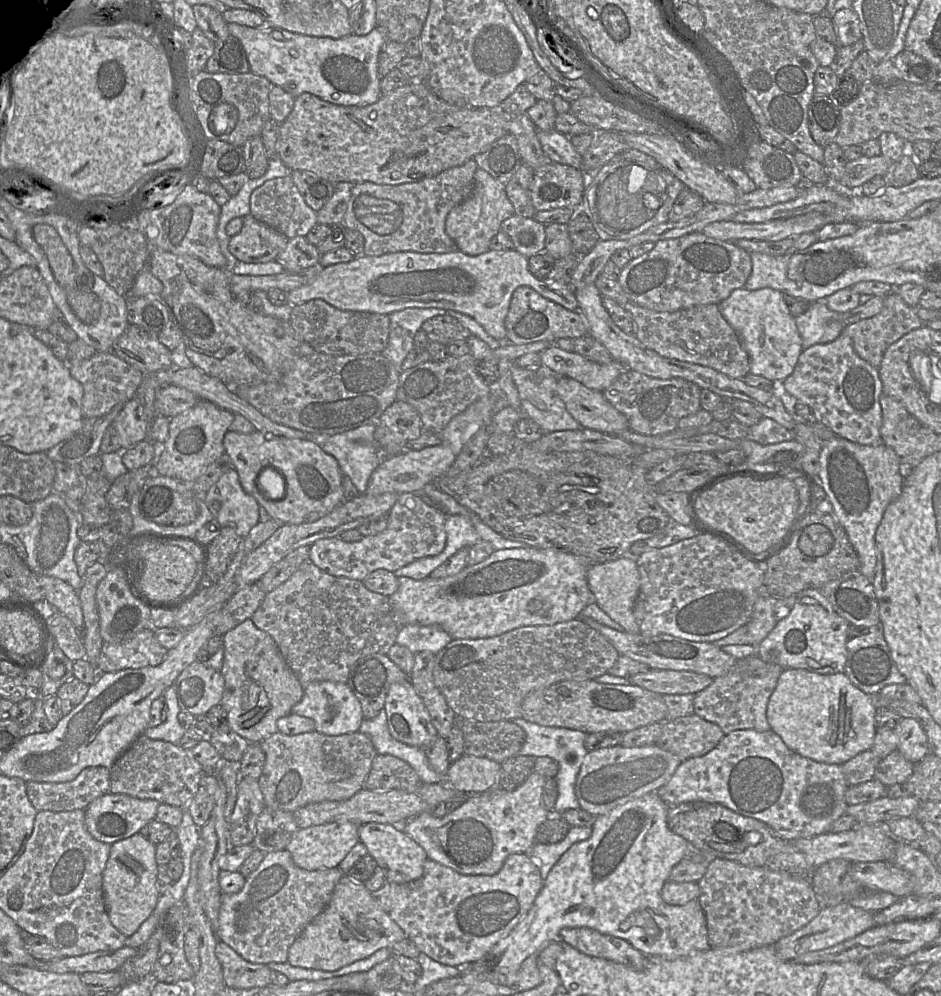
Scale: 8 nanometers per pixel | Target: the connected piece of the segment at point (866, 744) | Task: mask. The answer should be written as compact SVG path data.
M794 668L782 671L768 702L767 720L771 730L794 752L816 762L842 765L872 748L877 732L876 712L874 697L856 687L844 672L819 674Z

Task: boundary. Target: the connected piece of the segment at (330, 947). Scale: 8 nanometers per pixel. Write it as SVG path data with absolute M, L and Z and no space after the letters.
M345 874L334 888L328 906L296 938L287 962L316 970L334 971L364 959L406 938L404 931L380 908L363 883Z

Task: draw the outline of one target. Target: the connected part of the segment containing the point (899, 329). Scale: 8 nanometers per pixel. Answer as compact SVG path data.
M893 291L885 296L883 308L877 315L846 325L842 333L852 339L857 354L879 371L886 349L903 335L923 325L924 322L918 316L915 307L909 306L896 291Z

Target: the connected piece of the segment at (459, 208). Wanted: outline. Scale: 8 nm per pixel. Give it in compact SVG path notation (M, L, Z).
M477 168L473 192L449 212L445 232L456 243L458 250L470 256L477 256L490 249L490 241L500 231L502 222L513 215L515 210L507 197L506 186L485 170Z

